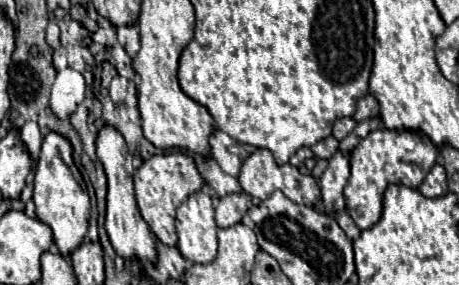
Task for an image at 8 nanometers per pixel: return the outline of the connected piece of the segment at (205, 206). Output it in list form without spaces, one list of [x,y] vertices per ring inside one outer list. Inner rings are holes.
[[[193,193],[177,209],[177,249],[191,263],[211,263],[217,255],[217,225],[213,199]]]

